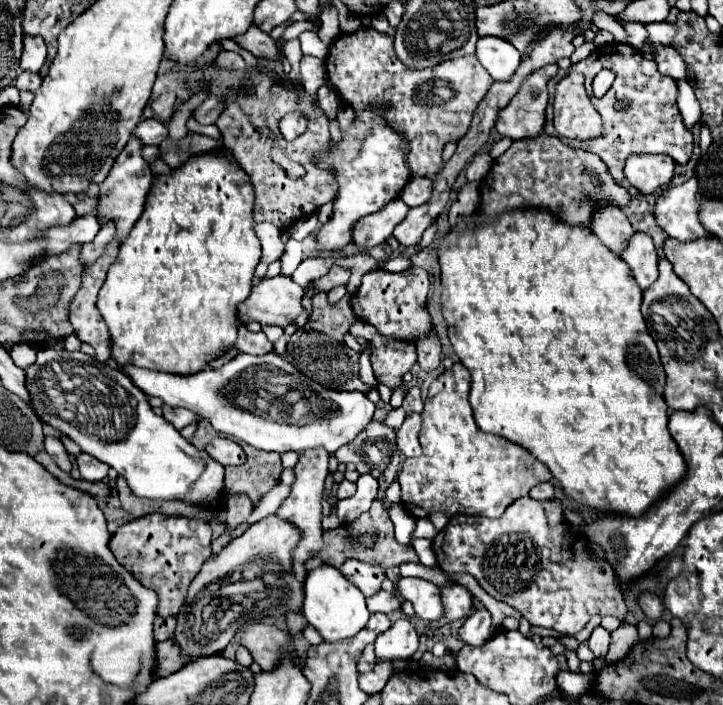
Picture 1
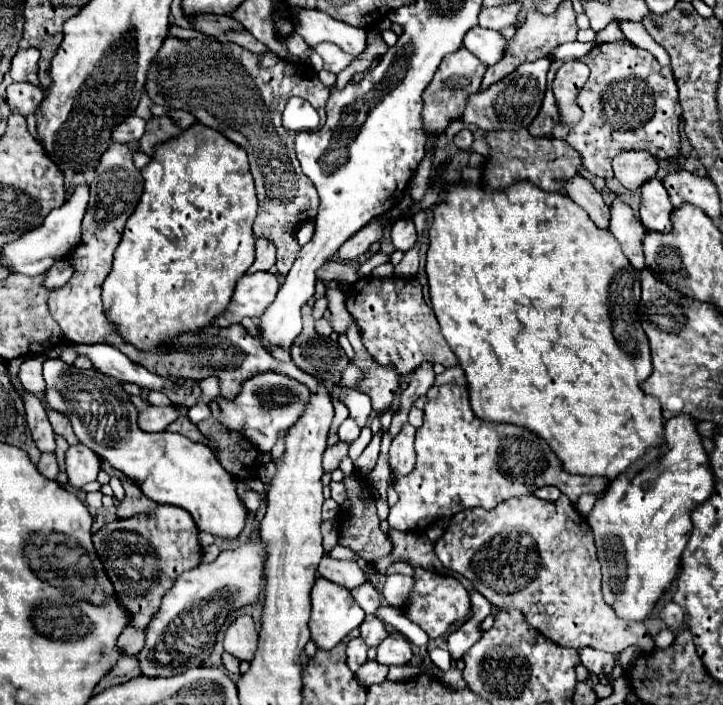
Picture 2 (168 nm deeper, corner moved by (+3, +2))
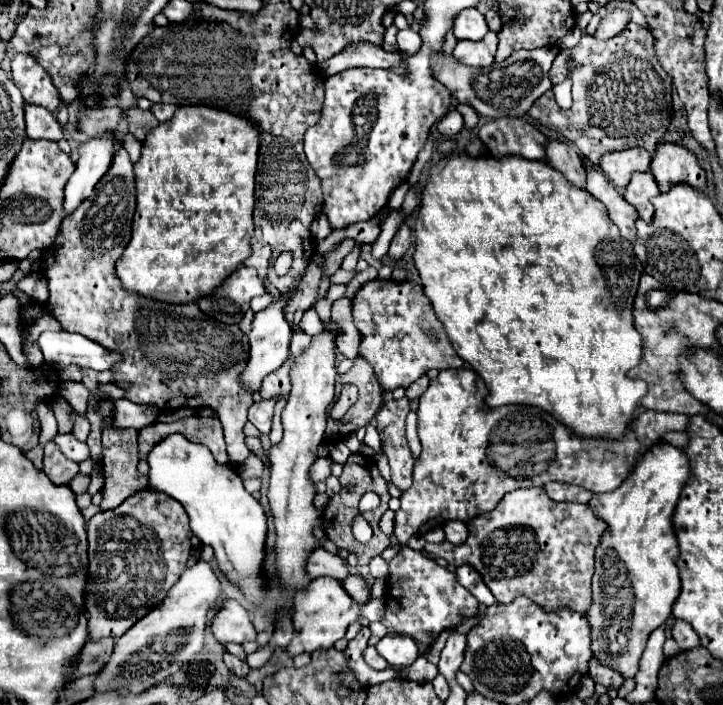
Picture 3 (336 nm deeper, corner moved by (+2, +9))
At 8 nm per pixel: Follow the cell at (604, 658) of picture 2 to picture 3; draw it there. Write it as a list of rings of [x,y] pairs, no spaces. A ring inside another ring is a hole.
[[[592,656],[590,658],[590,662],[588,662],[588,674],[590,674],[590,678],[594,680],[594,682],[600,682],[600,684],[604,684],[604,686],[612,686],[612,688],[620,688],[622,686],[622,682],[624,682],[624,676],[620,674],[620,672],[616,672],[614,668],[610,668],[610,666],[604,666],[596,656]]]

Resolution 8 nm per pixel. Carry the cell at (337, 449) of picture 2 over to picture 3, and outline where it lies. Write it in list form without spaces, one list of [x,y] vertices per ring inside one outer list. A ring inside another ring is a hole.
[[[330,456],[318,458],[318,460],[312,464],[312,470],[310,470],[312,480],[314,480],[314,482],[318,482],[318,480],[326,480],[326,478],[332,474],[330,468],[332,468],[332,458],[330,458]]]

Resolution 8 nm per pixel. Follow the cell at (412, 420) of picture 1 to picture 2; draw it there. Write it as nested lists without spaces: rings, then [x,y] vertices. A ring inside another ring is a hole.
[[[405,423],[399,431],[399,435],[393,439],[391,449],[389,449],[389,465],[395,477],[411,473],[415,467],[415,449],[413,449],[413,439],[415,439],[415,427]]]

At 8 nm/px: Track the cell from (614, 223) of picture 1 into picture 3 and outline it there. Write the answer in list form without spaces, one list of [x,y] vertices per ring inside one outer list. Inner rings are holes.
[[[552,138],[546,146],[546,162],[554,170],[562,172],[566,176],[566,180],[570,184],[574,184],[576,188],[582,188],[582,190],[586,188],[586,170],[582,166],[582,158],[580,158],[576,146]]]

